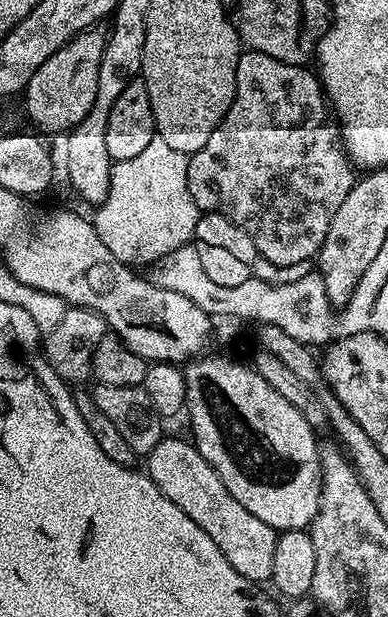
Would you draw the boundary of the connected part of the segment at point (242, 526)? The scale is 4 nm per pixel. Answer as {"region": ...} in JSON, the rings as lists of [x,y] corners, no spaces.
{"region":[[[163,437],[156,449],[145,456],[144,463],[145,474],[158,486],[160,493],[164,493],[172,505],[184,509],[184,513],[188,513],[188,517],[192,517],[192,521],[196,521],[196,525],[200,525],[200,529],[204,529],[204,533],[216,541],[220,553],[228,557],[228,565],[232,565],[240,577],[252,585],[265,584],[270,580],[279,532],[264,525],[260,517],[252,517],[252,513],[248,513],[248,509],[244,509],[244,505],[240,505],[240,501],[228,493],[216,469],[204,461],[193,442]]]}

